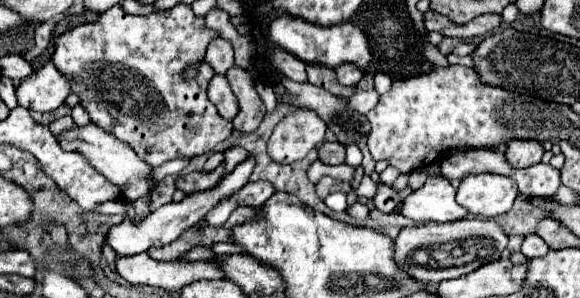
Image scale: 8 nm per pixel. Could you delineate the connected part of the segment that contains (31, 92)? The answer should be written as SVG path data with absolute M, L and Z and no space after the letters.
M48 61L40 71L34 71L30 77L22 81L16 89L18 105L28 111L54 111L64 105L70 95L70 79L56 69L52 61Z

